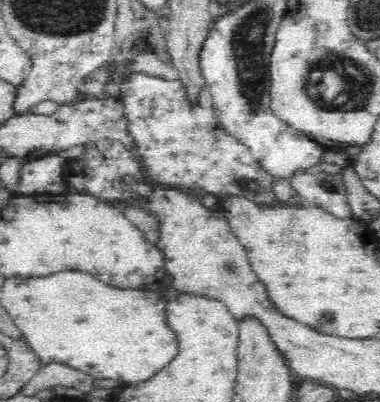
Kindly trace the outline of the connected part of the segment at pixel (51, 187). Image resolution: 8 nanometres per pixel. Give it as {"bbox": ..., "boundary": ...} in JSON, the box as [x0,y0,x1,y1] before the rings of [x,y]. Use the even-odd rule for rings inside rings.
{"bbox":[19,154,71,195],"boundary":[[[50,154],[45,157],[27,160],[19,174],[19,192],[22,195],[33,193],[60,194],[71,181],[65,179],[64,168],[69,162],[58,155]]]}

